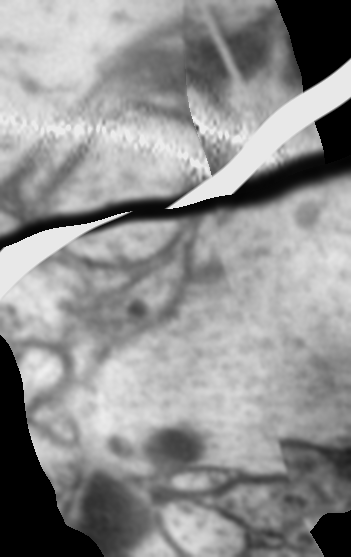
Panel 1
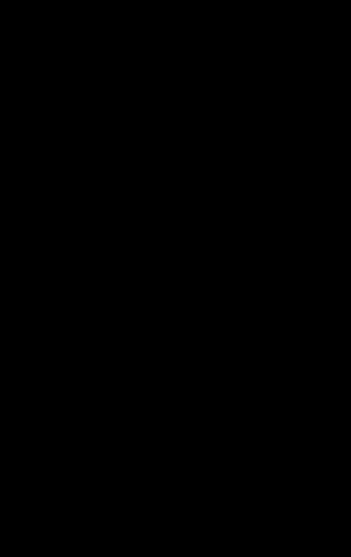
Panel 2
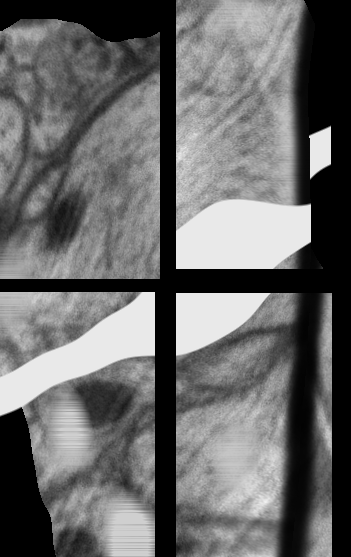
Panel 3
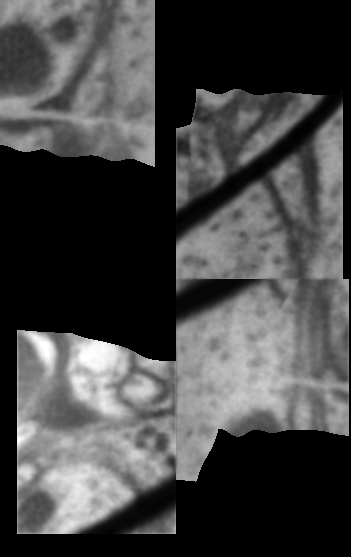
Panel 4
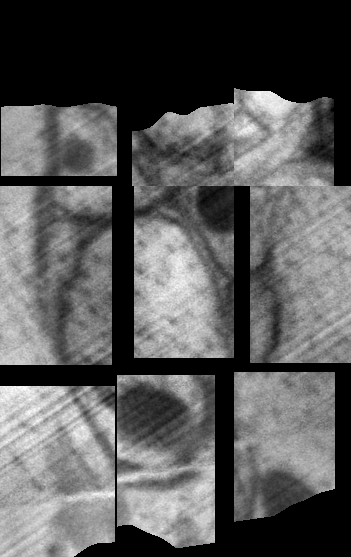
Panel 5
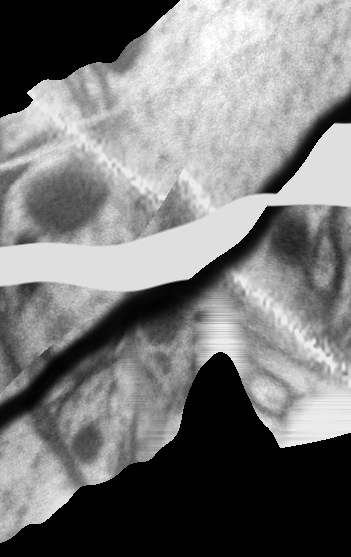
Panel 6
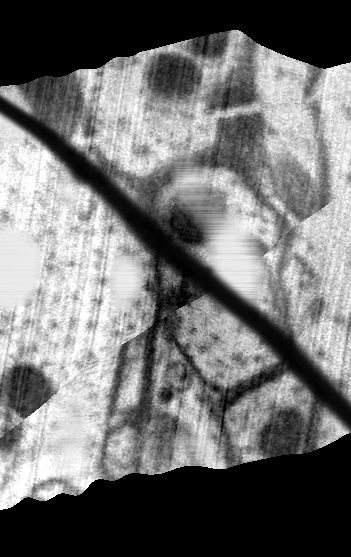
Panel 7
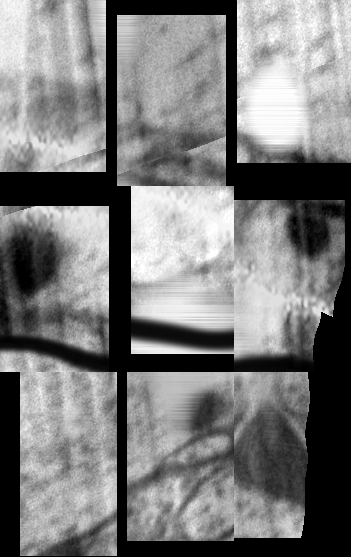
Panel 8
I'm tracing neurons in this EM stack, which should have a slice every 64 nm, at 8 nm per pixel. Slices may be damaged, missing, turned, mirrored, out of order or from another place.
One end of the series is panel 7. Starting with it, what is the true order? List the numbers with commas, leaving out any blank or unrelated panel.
7, 1, 8, 3, 5, 6, 4

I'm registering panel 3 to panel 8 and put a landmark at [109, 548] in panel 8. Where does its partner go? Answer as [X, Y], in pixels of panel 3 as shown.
[94, 75]

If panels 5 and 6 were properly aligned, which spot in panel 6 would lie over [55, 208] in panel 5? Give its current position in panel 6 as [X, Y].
[50, 417]

